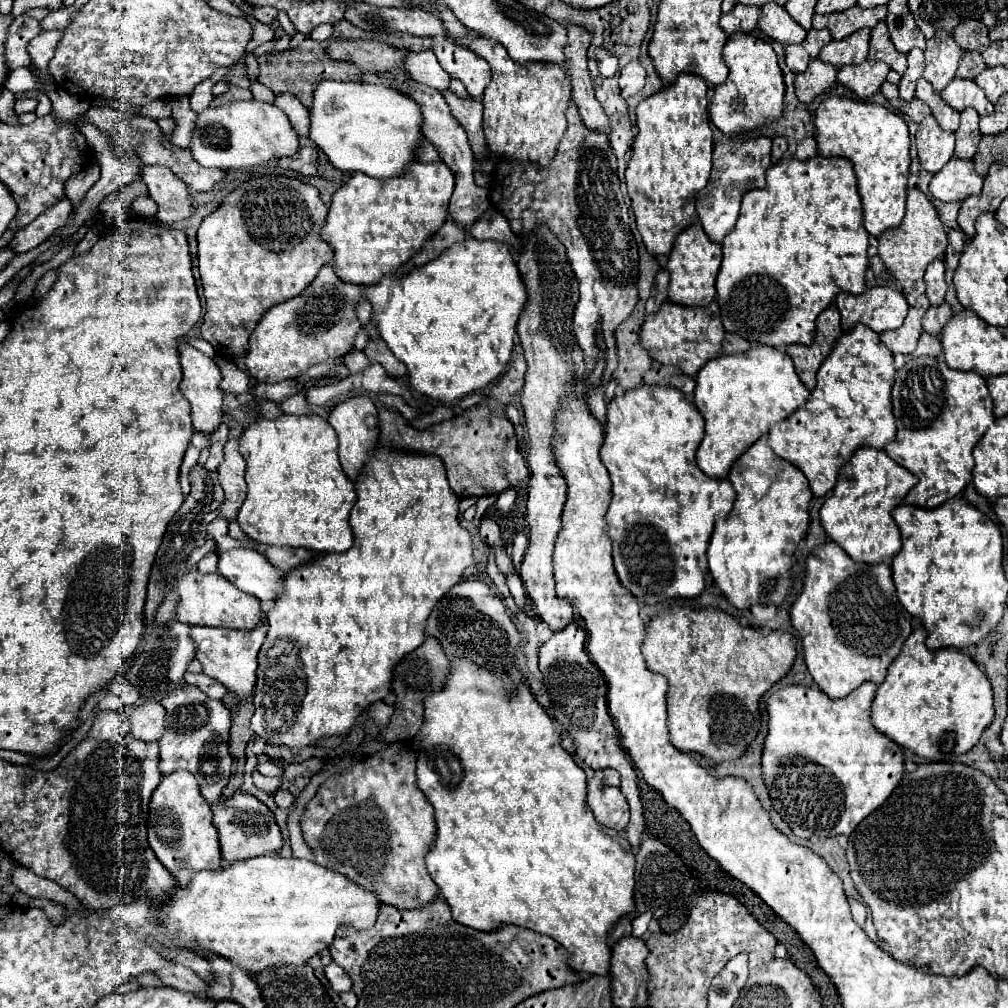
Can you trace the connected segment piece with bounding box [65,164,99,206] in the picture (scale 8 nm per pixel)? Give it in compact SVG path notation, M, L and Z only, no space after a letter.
M93 164L93 166L83 168L79 174L73 174L65 182L65 196L73 202L73 206L77 206L85 198L85 192L93 186L97 176L99 176L99 166Z

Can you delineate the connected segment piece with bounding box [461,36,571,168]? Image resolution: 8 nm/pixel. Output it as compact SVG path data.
M469 36L461 40L469 50L483 56L493 72L491 82L483 94L483 130L487 146L511 162L537 164L547 168L557 152L557 144L567 130L565 110L571 98L571 84L565 72L555 64L517 64L509 58L507 50L483 36Z

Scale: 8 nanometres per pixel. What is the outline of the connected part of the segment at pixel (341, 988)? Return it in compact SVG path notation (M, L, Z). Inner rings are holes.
M335 962L327 964L325 966L325 978L329 980L329 986L335 990L335 992L347 992L351 990L351 980L349 976L345 974L345 970L341 966L337 966Z

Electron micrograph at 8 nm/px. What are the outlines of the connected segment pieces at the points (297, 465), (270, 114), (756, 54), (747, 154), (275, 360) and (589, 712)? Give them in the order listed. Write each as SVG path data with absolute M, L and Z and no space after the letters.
M281 414L275 420L263 420L257 418L255 424L251 424L241 436L239 436L239 452L243 454L247 468L245 468L245 482L247 482L247 498L243 502L243 506L239 508L237 514L237 522L241 526L241 530L253 538L259 544L267 544L267 546L291 546L291 548L305 548L305 550L313 550L313 552L323 552L323 554L333 554L333 552L345 552L349 550L349 546L353 546L353 530L349 526L349 512L355 504L355 486L351 480L347 480L345 472L341 470L339 458L337 458L337 434L331 428L331 424L327 420L323 420L321 416L293 416L293 414Z
M257 100L229 102L221 108L207 108L197 118L193 132L193 158L205 168L253 168L269 160L291 158L299 150L299 136L293 130L287 114L275 104Z
M737 34L731 36L723 48L723 60L729 68L727 82L713 90L713 98L709 102L711 122L727 136L735 136L741 132L749 132L761 128L765 124L775 122L783 114L783 96L785 82L777 62L777 56L761 38L753 34Z
M749 138L749 140L727 140L717 144L713 150L713 170L707 186L697 194L699 222L709 240L721 242L735 226L739 216L739 204L745 192L765 186L765 172L771 166L771 140Z
M323 266L303 294L269 308L259 320L245 356L251 378L259 382L297 378L297 372L303 372L317 360L345 356L353 348L353 340L361 328L355 314L359 300L363 300L361 286L341 282L331 266Z
M569 624L567 628L555 632L551 636L551 640L541 646L539 670L543 674L543 686L551 698L553 718L575 740L579 760L589 764L593 770L615 768L621 774L621 792L625 794L629 808L631 808L631 820L625 828L627 840L631 844L639 844L641 832L645 830L645 820L643 820L643 808L641 808L639 790L637 790L637 782L635 782L637 774L619 744L617 730L607 712L607 682L603 680L603 674L599 672L599 668L589 660L589 656L585 652L585 638L587 638L587 634L581 626Z

